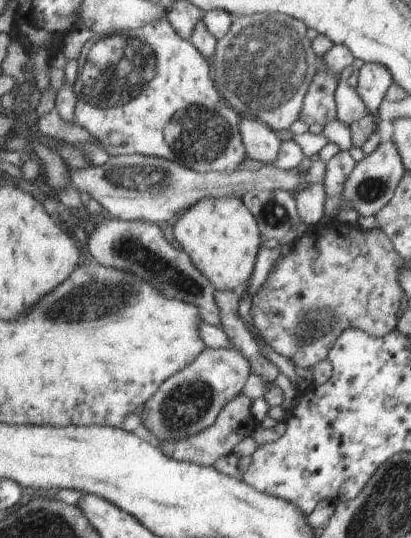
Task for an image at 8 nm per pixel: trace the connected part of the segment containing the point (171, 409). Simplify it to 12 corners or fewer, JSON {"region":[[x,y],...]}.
{"region":[[207,347],[141,413],[159,447],[211,428],[250,364]]}

